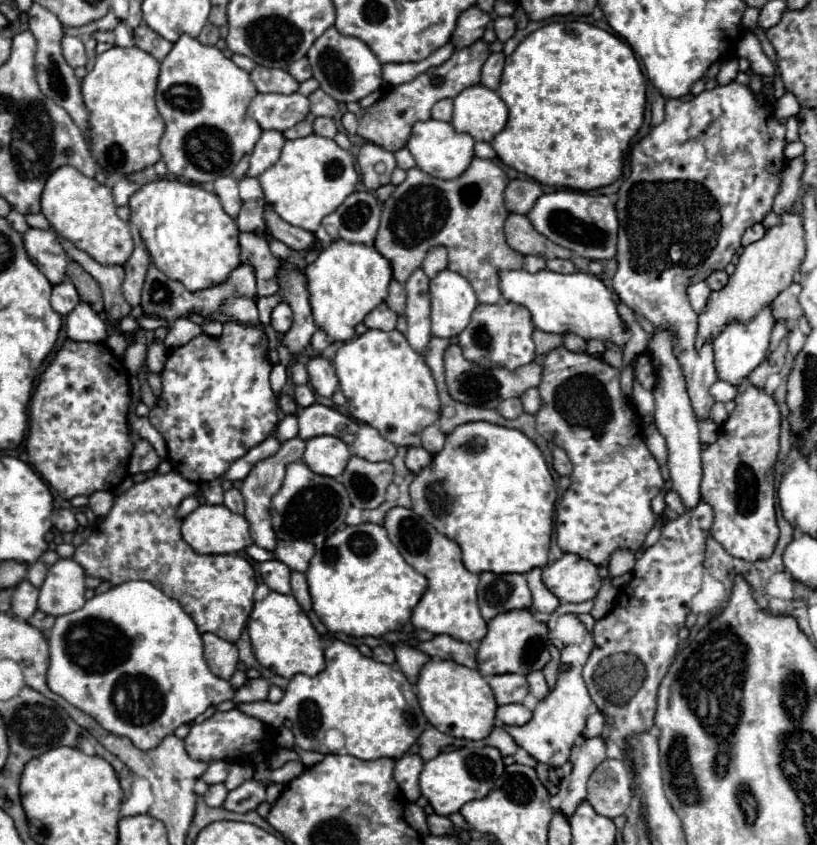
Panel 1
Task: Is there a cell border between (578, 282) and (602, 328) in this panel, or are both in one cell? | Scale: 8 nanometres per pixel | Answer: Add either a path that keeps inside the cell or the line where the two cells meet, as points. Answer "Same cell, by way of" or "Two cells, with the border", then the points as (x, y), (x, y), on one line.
Same cell, by way of (584, 308), (595, 329)

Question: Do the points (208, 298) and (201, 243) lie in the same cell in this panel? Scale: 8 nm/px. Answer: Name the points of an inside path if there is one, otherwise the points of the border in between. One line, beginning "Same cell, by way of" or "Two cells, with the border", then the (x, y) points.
Two cells, with the border (152, 264), (169, 279), (180, 281), (189, 291), (195, 292), (220, 285), (242, 263)

